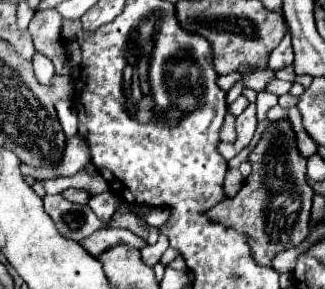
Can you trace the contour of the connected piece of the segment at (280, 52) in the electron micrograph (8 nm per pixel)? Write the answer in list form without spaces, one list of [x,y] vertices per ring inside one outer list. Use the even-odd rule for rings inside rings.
[[[287,30],[281,44],[269,56],[269,68],[277,70],[277,68],[283,68],[283,66],[289,66],[291,62],[293,62],[293,46],[291,46],[291,40],[289,40],[289,30]]]

